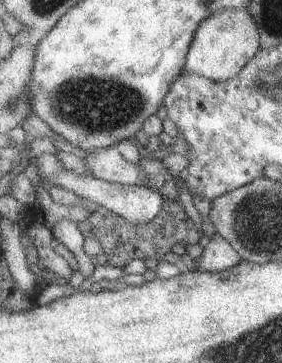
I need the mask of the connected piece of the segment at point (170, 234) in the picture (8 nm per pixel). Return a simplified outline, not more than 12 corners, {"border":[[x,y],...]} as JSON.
{"border":[[180,201],[129,222],[108,208],[82,224],[111,264],[159,259],[175,243],[198,244]]}

